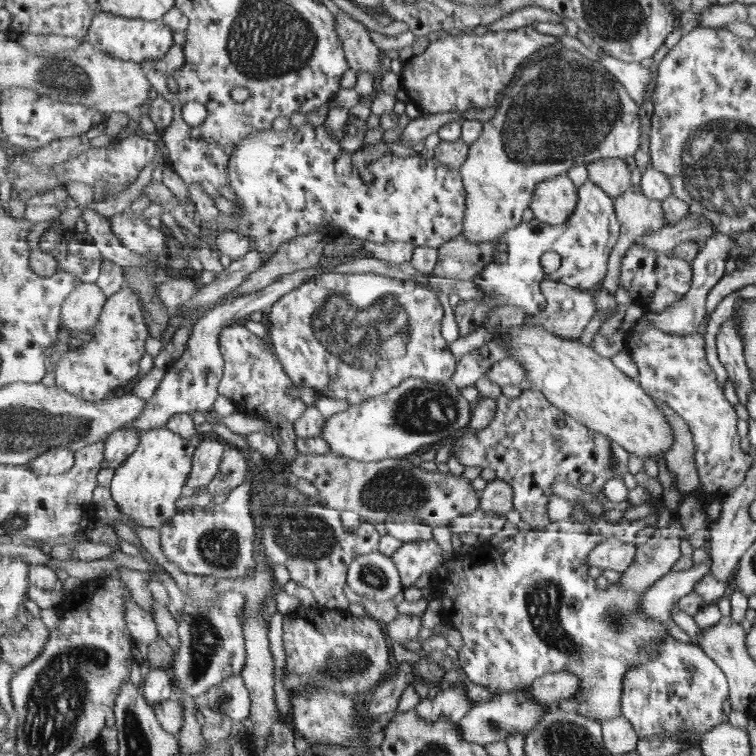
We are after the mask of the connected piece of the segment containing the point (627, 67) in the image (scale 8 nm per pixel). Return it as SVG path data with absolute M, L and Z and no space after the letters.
M610 52L600 54L599 63L611 77L615 76L625 88L628 94L639 104L643 104L643 97L650 80L650 70L640 66L638 62L625 63L623 60L614 58Z

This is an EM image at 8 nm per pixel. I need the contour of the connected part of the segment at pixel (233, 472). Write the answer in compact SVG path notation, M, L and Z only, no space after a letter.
M228 445L215 480L207 486L208 493L229 495L232 490L245 482L247 472L249 472L249 466L245 455L238 448Z

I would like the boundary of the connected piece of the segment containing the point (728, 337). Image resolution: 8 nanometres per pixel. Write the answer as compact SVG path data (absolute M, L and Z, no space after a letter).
M731 319L722 322L721 326L716 338L718 358L735 388L738 403L745 406L753 380L745 366L742 342L735 332L735 324Z

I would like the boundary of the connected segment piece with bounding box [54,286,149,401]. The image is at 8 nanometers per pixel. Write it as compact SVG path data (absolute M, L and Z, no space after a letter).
M124 286L120 292L107 298L99 321L88 333L93 336L91 340L87 340L76 349L68 350L61 356L59 362L56 362L55 385L82 399L101 401L109 392L114 392L119 386L127 386L127 382L131 382L133 378L138 378L141 374L139 362L147 352L145 344L147 344L147 338L149 338L149 328L147 328L147 322L145 322L145 316L143 316L143 298L136 294L133 288Z

